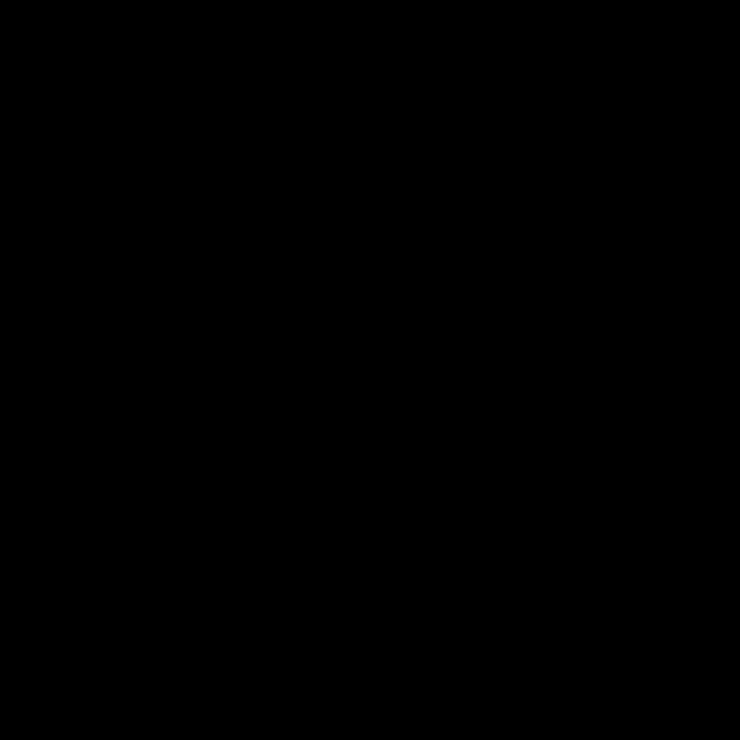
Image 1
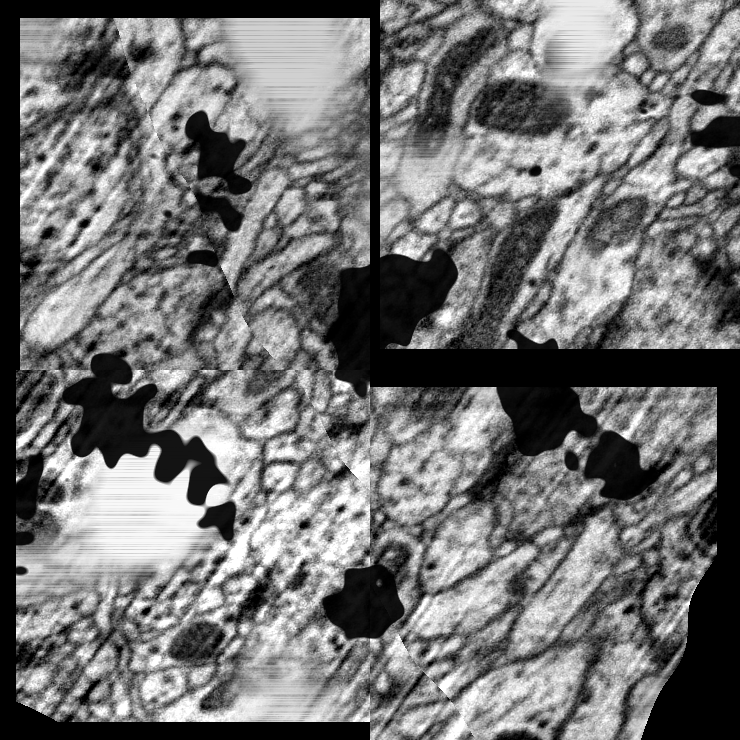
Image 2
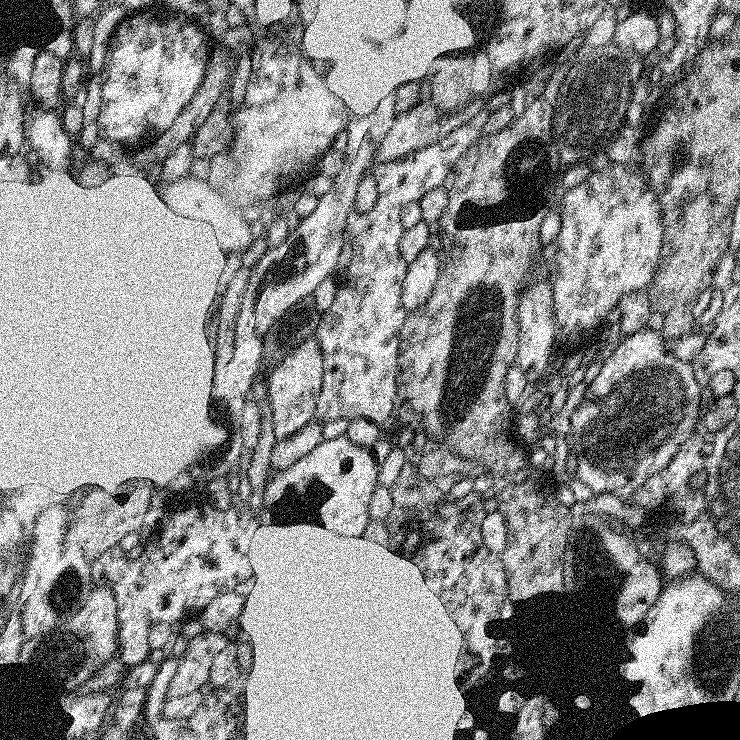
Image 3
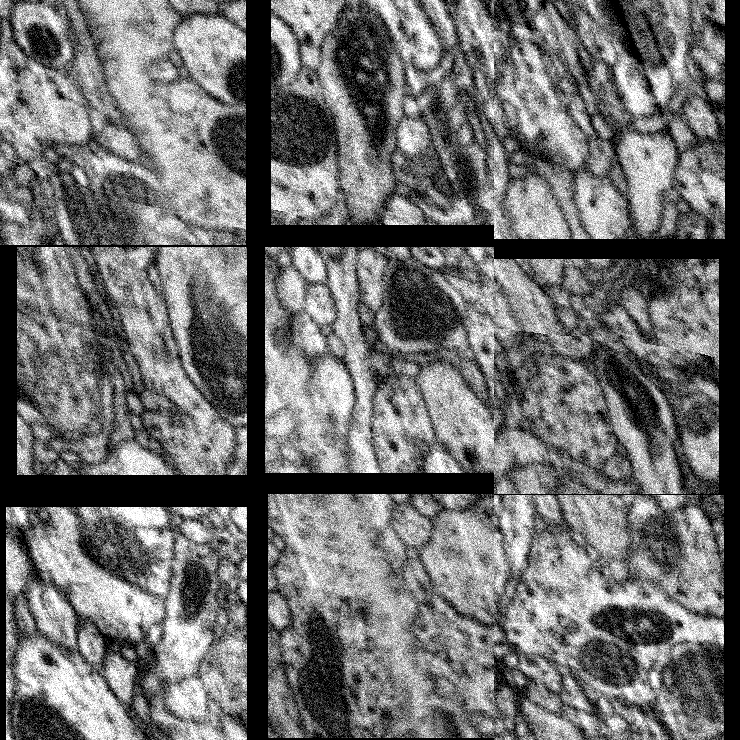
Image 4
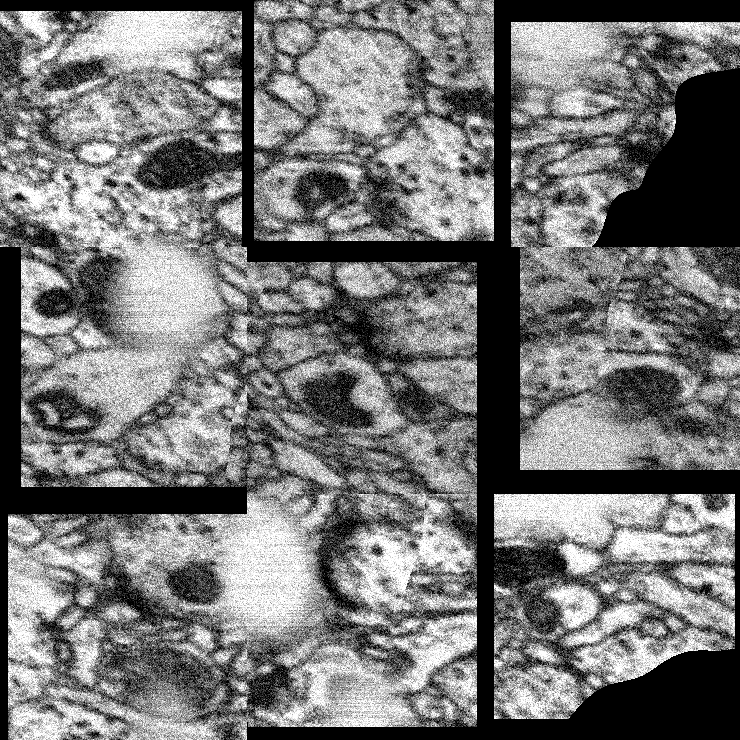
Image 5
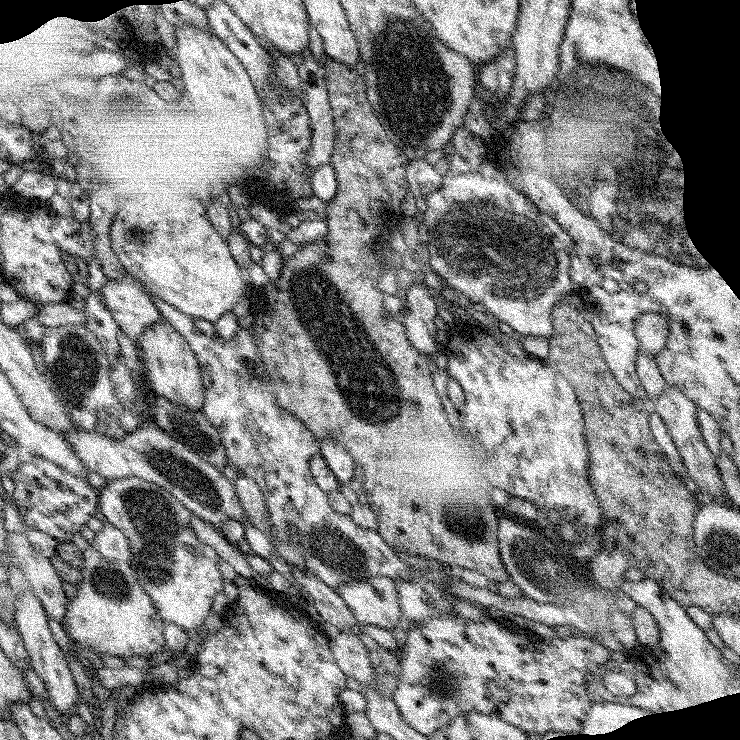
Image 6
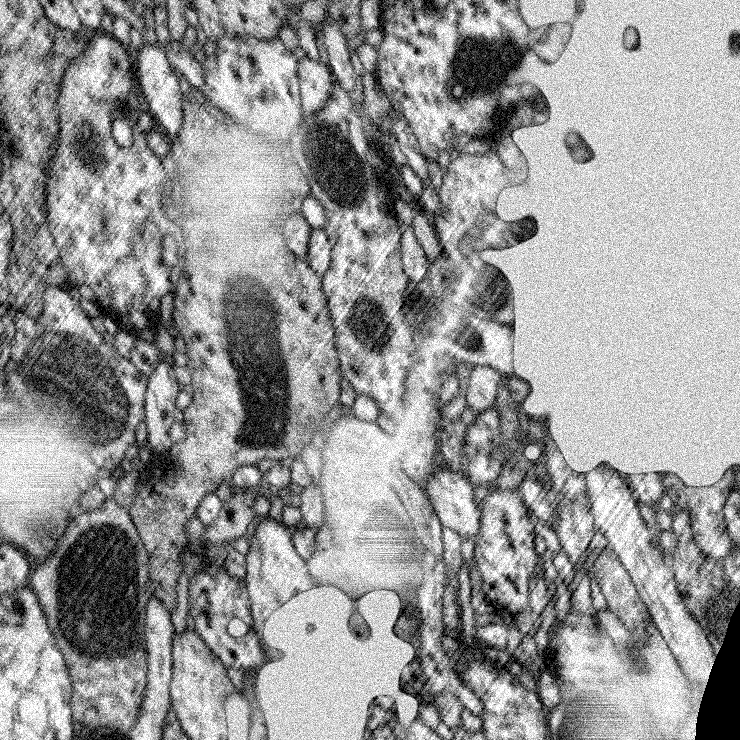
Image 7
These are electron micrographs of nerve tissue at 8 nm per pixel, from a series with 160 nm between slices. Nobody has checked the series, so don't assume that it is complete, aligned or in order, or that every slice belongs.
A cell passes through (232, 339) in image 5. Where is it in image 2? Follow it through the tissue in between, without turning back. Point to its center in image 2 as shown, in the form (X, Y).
(391, 214)

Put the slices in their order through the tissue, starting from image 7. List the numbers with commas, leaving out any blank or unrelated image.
7, 6, 3, 5, 4, 2

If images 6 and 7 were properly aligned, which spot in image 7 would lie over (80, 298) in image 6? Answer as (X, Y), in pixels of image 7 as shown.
(473, 505)

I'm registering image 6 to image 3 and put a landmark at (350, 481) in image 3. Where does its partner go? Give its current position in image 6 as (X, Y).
(206, 272)

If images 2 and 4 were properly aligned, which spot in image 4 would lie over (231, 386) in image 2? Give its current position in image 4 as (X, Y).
(481, 441)

